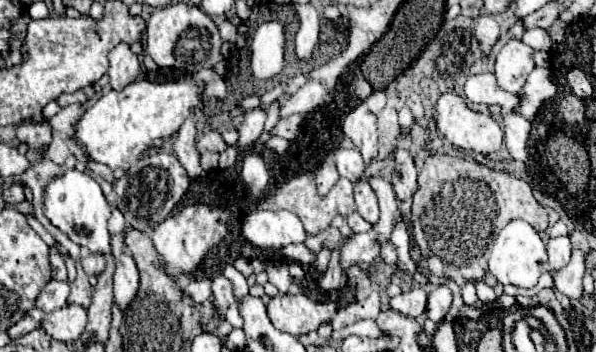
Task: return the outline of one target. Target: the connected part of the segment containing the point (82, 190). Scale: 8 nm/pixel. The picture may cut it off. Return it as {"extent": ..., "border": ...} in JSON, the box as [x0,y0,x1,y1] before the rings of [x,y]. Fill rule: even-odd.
{"extent":[44,169,112,253],"border":[[[68,169],[66,173],[48,181],[44,189],[44,215],[50,219],[54,227],[58,227],[68,239],[74,243],[88,247],[92,253],[108,253],[110,251],[110,233],[108,219],[112,207],[108,205],[102,187],[84,171]]]}

